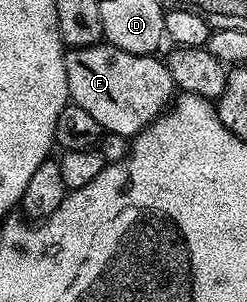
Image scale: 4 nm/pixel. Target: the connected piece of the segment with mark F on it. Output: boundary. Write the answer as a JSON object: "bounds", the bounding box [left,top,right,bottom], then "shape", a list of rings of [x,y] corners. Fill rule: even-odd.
{"bounds":[65,42,177,138],"shape":[[[106,42],[71,48],[65,55],[65,78],[70,103],[81,106],[102,126],[104,133],[134,138],[147,128],[172,103],[177,89],[166,63],[158,55],[129,54]]]}

